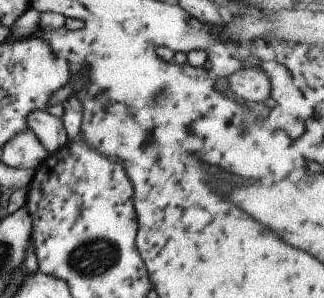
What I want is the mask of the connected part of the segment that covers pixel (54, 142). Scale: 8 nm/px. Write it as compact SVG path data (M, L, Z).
M46 109L33 111L27 117L27 125L49 154L56 152L69 142L63 120L51 115Z

